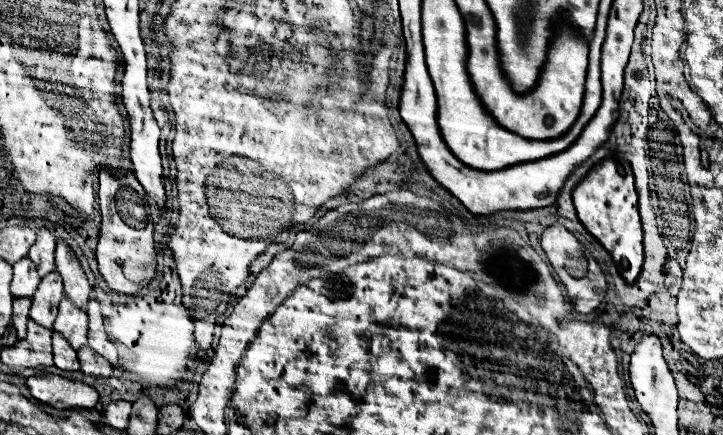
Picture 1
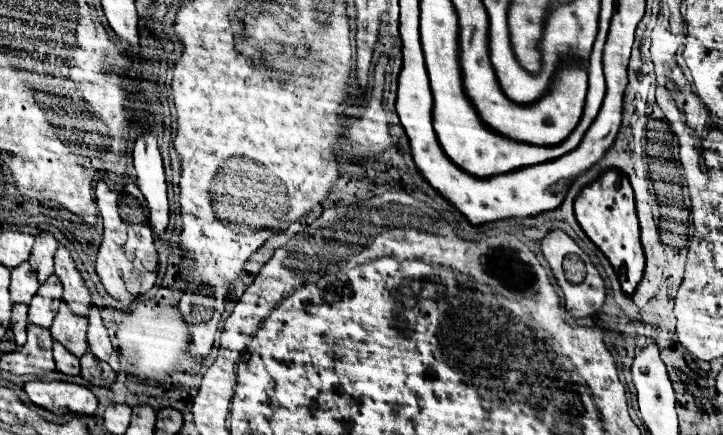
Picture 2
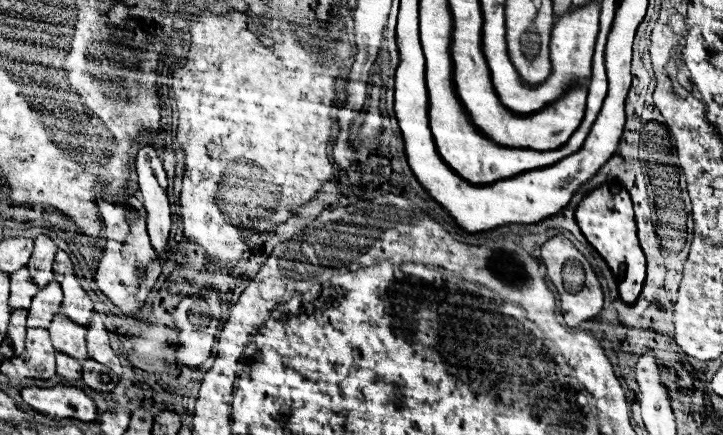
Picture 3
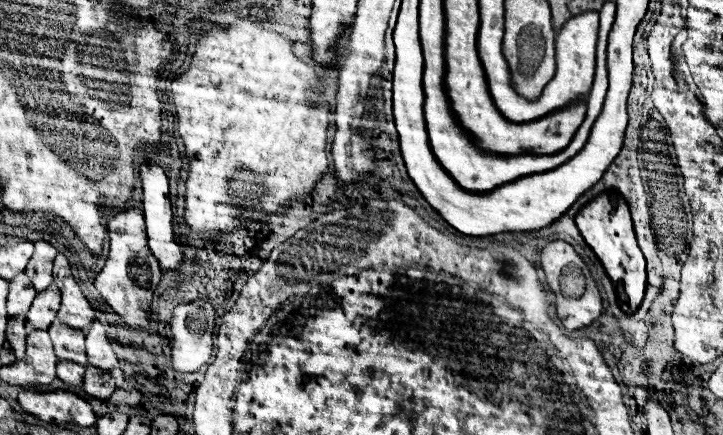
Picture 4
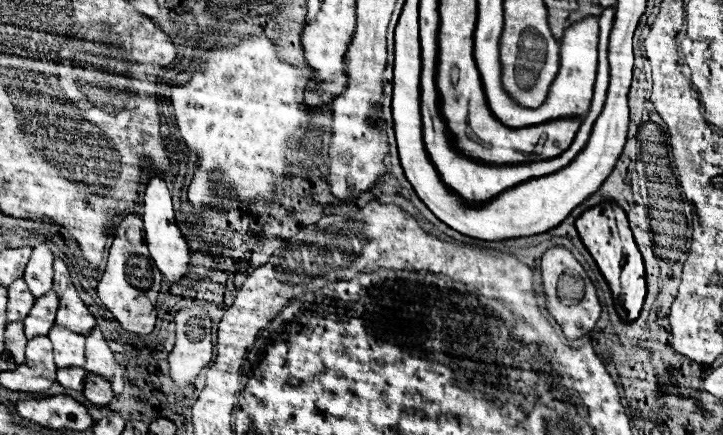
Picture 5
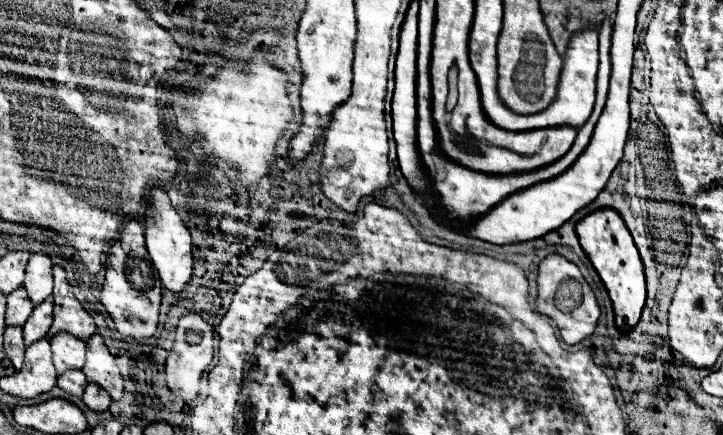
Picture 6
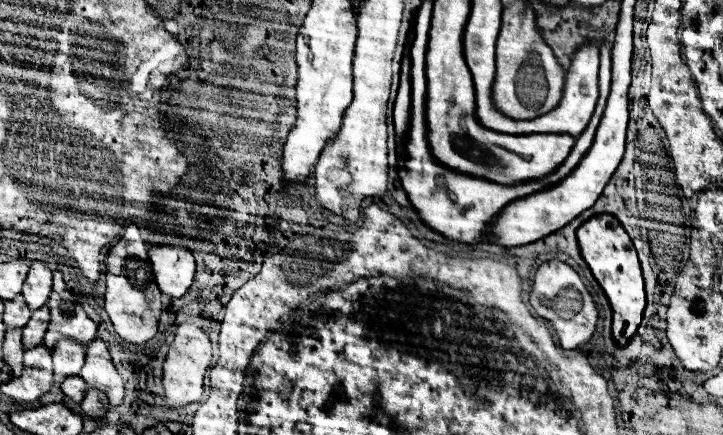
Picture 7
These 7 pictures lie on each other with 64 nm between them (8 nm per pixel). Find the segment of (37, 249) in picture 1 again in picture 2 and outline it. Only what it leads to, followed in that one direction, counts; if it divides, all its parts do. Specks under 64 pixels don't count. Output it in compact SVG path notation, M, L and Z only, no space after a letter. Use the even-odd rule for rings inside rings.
M50 232L36 234L36 244L30 254L30 264L34 266L34 272L40 282L50 278L54 274L54 254L58 248L58 240Z

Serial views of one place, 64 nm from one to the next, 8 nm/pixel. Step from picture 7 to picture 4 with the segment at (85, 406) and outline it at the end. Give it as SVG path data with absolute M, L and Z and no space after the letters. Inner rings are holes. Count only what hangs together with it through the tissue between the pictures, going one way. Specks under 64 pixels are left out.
M88 364L86 374L84 374L84 390L86 390L86 394L90 394L98 400L108 400L112 396L112 392L116 390L116 382L110 372Z

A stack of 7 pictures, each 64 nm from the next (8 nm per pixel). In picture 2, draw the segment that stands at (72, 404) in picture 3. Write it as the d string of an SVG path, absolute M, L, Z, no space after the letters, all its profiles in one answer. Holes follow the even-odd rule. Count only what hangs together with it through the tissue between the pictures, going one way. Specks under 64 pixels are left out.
M52 380L52 382L26 382L24 390L36 406L42 406L46 410L52 410L54 414L86 414L94 416L98 400L86 386Z

